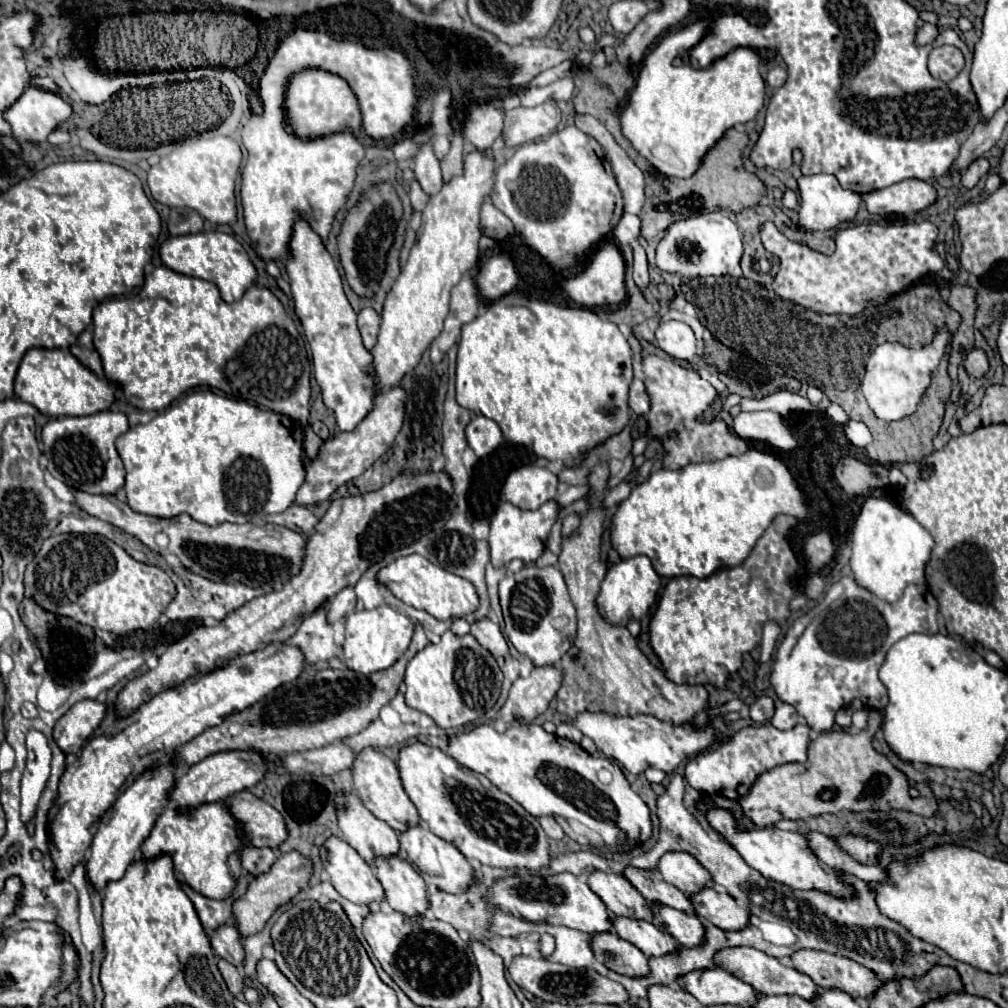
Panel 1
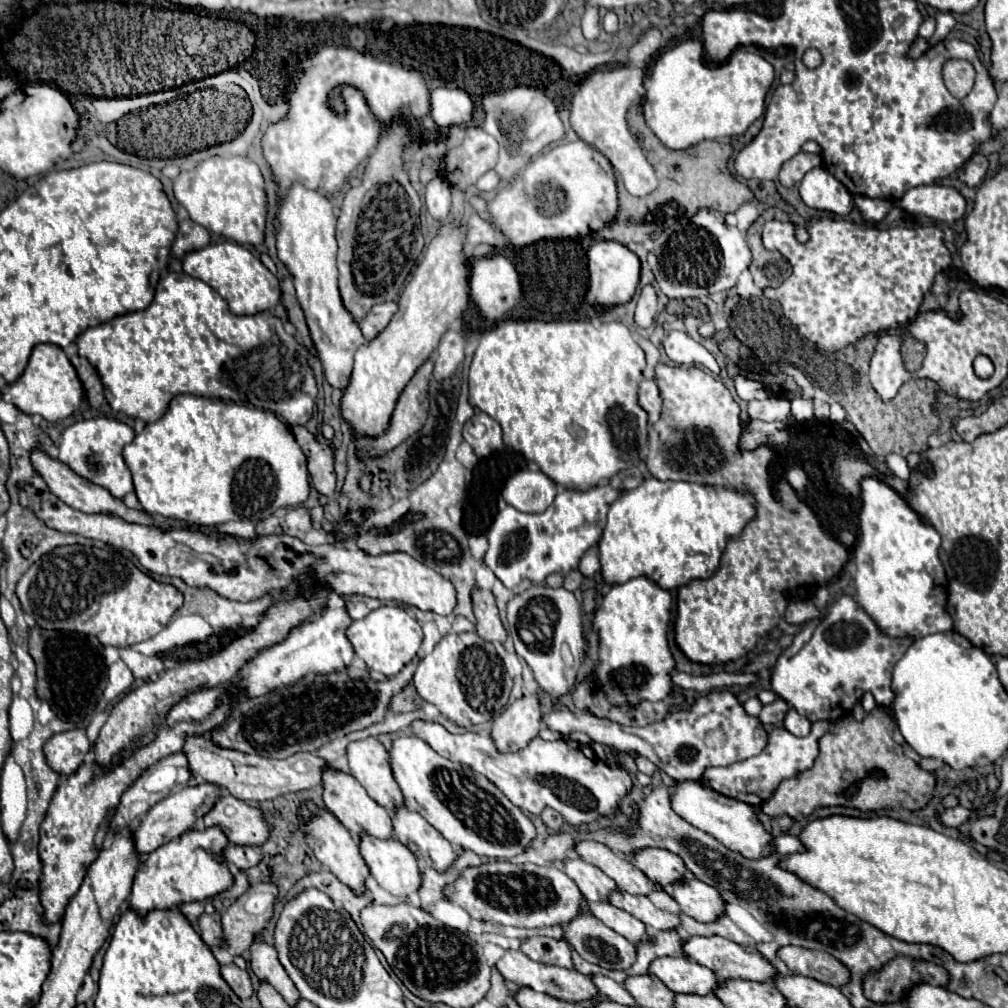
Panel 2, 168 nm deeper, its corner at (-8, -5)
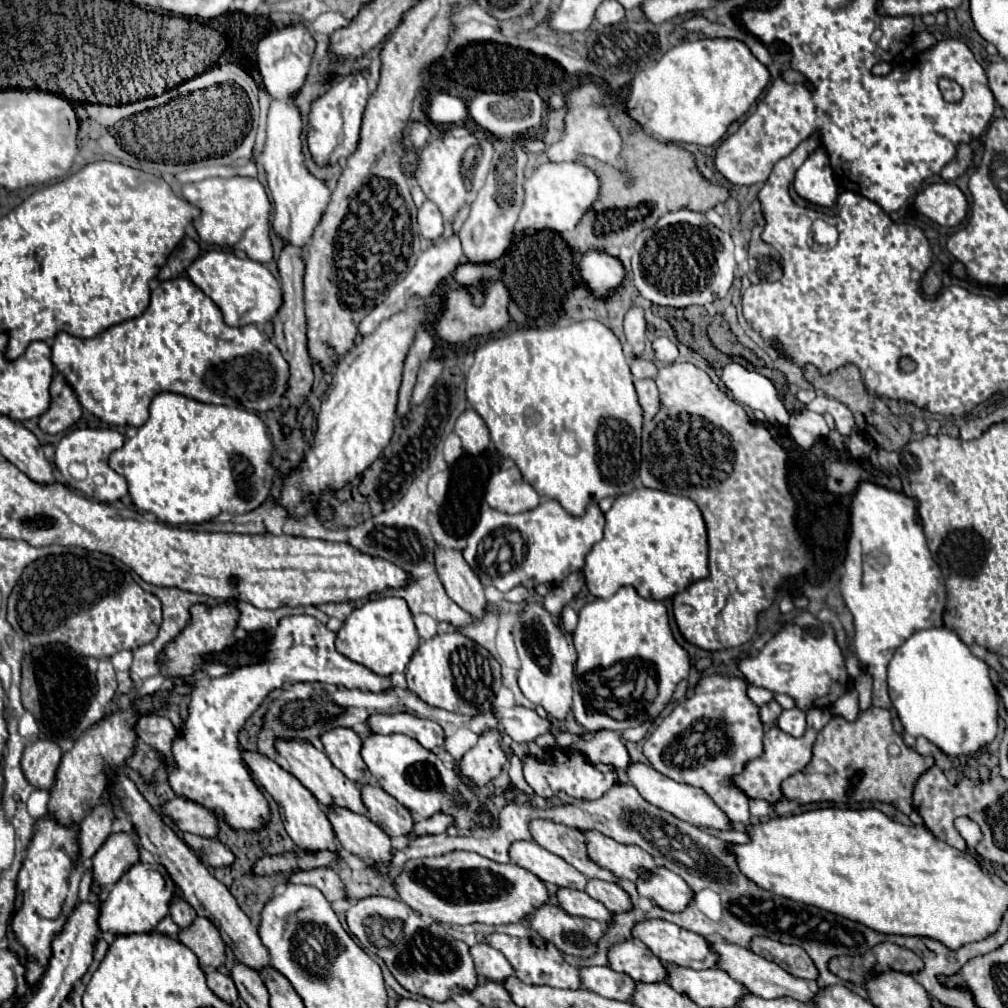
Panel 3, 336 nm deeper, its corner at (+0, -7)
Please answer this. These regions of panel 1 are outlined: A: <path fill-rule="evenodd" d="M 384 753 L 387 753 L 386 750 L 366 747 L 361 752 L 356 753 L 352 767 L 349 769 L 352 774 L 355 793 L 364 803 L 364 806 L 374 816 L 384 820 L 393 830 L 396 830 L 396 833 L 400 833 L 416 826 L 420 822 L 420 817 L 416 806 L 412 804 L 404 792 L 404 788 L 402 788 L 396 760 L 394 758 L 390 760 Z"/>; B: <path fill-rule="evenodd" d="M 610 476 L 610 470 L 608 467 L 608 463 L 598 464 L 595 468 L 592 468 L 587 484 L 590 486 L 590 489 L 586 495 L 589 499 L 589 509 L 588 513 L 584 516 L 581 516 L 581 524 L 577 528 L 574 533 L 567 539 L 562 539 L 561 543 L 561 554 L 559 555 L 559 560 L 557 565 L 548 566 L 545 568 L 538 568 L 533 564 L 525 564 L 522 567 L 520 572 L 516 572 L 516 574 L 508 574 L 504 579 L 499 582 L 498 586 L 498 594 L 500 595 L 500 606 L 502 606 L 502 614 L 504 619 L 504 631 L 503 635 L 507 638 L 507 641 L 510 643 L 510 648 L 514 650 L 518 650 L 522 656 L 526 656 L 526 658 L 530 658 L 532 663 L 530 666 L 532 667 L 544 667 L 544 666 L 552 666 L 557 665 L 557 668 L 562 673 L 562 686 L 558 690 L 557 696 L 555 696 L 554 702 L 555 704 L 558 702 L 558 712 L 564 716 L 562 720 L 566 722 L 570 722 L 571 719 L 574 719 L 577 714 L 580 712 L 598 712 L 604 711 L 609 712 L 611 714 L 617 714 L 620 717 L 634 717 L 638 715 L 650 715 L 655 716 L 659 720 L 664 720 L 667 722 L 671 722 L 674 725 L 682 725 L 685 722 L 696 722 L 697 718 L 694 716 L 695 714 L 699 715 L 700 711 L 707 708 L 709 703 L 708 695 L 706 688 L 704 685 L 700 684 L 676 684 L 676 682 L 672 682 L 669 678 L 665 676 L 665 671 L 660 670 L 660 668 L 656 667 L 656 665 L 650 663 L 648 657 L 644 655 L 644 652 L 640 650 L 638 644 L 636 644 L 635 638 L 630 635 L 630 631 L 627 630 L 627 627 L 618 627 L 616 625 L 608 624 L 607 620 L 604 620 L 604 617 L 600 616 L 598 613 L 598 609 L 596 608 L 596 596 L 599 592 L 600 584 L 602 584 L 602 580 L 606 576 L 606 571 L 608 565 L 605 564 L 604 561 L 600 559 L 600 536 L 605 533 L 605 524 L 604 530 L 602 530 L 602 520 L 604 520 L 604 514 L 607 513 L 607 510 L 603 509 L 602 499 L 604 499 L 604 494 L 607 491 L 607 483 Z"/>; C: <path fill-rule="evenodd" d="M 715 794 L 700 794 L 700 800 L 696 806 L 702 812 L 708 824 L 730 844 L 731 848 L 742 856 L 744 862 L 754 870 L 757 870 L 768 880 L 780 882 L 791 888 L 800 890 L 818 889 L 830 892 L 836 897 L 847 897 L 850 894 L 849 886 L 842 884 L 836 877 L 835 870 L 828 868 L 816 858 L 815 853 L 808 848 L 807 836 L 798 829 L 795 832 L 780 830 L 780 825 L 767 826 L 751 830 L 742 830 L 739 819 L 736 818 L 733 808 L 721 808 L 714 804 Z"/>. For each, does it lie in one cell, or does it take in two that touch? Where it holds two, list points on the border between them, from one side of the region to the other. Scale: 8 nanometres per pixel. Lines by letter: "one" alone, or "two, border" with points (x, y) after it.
A: one
B: two, border (557, 565), (575, 610), (576, 619), (576, 635), (557, 664)
C: one

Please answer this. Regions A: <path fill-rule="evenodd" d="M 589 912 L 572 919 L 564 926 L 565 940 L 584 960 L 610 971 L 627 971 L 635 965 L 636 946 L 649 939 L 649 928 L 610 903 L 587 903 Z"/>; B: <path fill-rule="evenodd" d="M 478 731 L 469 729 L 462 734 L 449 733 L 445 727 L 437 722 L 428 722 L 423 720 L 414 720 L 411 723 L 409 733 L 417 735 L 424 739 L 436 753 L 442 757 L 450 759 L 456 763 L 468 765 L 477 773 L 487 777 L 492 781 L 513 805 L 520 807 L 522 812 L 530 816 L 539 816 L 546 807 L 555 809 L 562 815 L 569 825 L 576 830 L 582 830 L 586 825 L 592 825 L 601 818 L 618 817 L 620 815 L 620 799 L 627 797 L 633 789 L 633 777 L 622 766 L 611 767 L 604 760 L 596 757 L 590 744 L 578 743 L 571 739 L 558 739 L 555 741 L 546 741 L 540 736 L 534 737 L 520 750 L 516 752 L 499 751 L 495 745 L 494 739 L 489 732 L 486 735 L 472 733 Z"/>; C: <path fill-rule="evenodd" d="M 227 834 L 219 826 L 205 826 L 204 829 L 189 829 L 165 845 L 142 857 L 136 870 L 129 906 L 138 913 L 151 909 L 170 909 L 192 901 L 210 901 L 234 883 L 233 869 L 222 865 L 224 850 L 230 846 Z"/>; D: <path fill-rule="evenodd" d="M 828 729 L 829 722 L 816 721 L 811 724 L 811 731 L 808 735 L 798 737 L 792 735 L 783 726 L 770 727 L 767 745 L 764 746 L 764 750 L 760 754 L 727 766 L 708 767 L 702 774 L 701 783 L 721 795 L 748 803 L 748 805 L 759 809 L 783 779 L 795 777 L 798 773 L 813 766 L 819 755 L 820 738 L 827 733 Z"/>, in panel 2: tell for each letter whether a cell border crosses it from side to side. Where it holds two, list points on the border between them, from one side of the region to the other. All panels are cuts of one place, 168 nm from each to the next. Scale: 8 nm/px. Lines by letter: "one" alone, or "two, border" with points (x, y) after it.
A: two, border (588, 912), (627, 938), (635, 946)
B: one
C: one
D: one

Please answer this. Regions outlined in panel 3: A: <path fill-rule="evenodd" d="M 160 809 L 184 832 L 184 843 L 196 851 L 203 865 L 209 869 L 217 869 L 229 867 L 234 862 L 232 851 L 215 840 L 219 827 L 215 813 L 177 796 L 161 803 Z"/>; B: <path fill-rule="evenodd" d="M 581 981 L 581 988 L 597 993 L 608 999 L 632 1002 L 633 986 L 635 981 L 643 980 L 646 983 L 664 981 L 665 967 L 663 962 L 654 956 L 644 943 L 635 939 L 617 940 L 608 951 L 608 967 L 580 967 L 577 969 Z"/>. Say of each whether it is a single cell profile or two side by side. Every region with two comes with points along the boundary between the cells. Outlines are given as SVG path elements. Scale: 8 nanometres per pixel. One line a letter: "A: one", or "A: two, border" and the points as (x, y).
A: two, border (184, 832), (192, 832), (199, 836), (214, 838)
B: two, border (608, 967), (627, 974), (634, 981)

